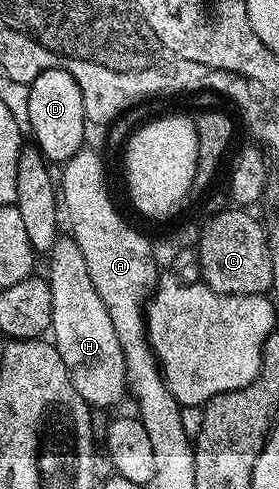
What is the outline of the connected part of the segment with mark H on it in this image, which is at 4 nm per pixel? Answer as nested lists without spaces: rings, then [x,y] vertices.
[[[59,237],[54,242],[48,262],[48,282],[52,293],[52,345],[64,361],[72,385],[76,385],[76,393],[80,393],[91,408],[114,407],[128,395],[126,358],[120,349],[116,329],[112,329],[112,317],[108,317],[108,309],[104,309],[100,293],[96,293],[96,285],[92,285],[92,273],[88,273],[88,265],[78,244],[70,237]]]

